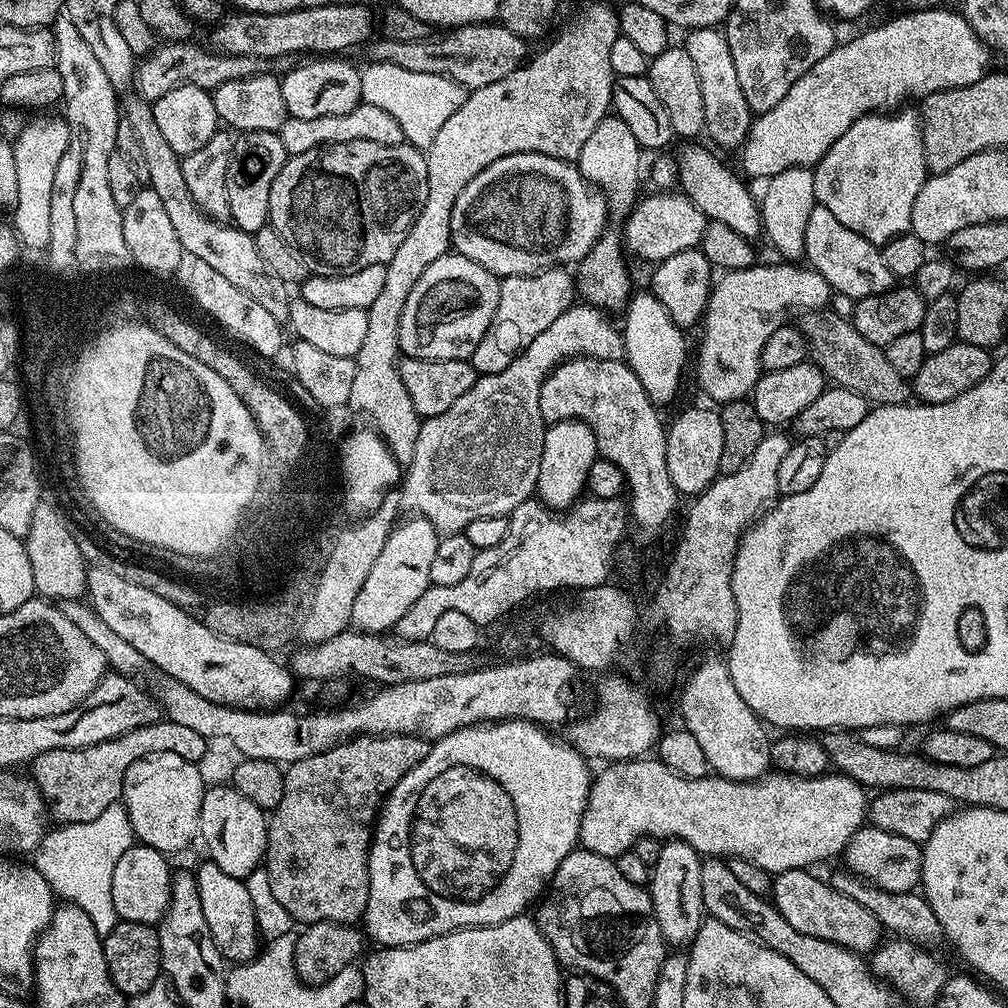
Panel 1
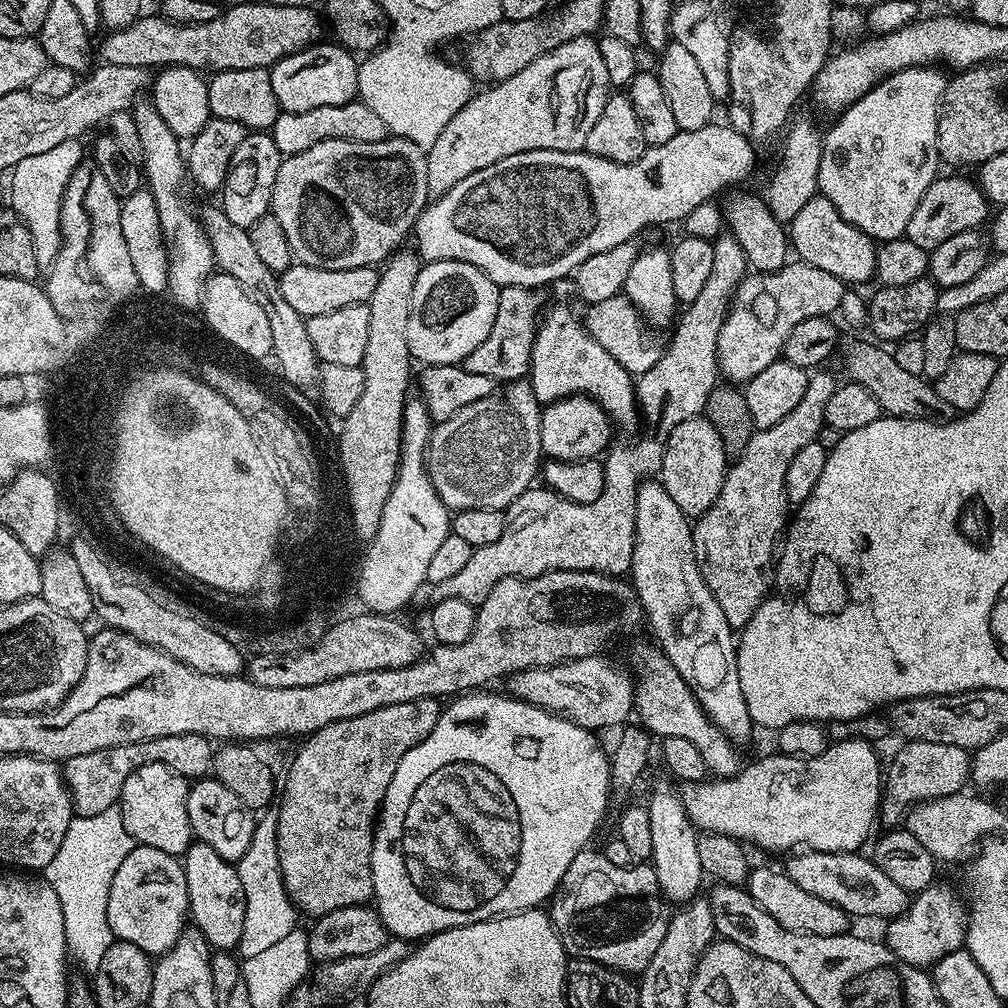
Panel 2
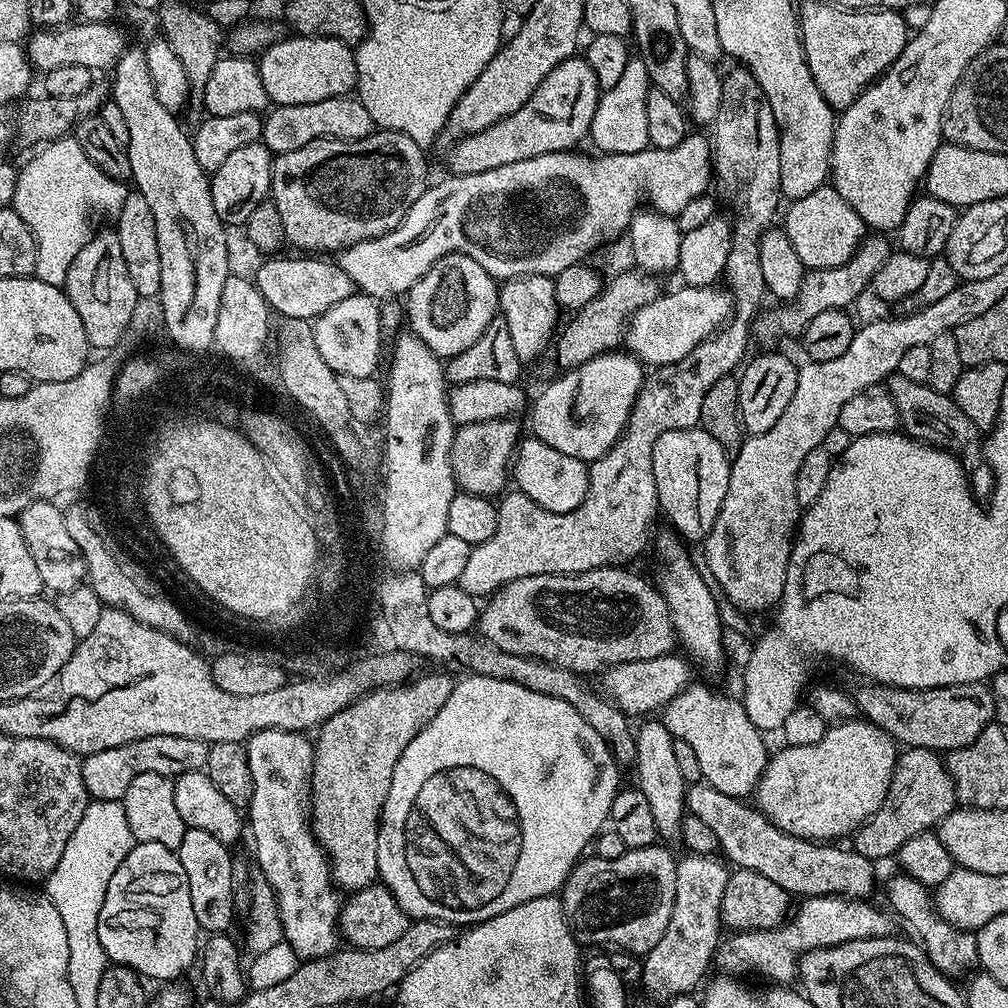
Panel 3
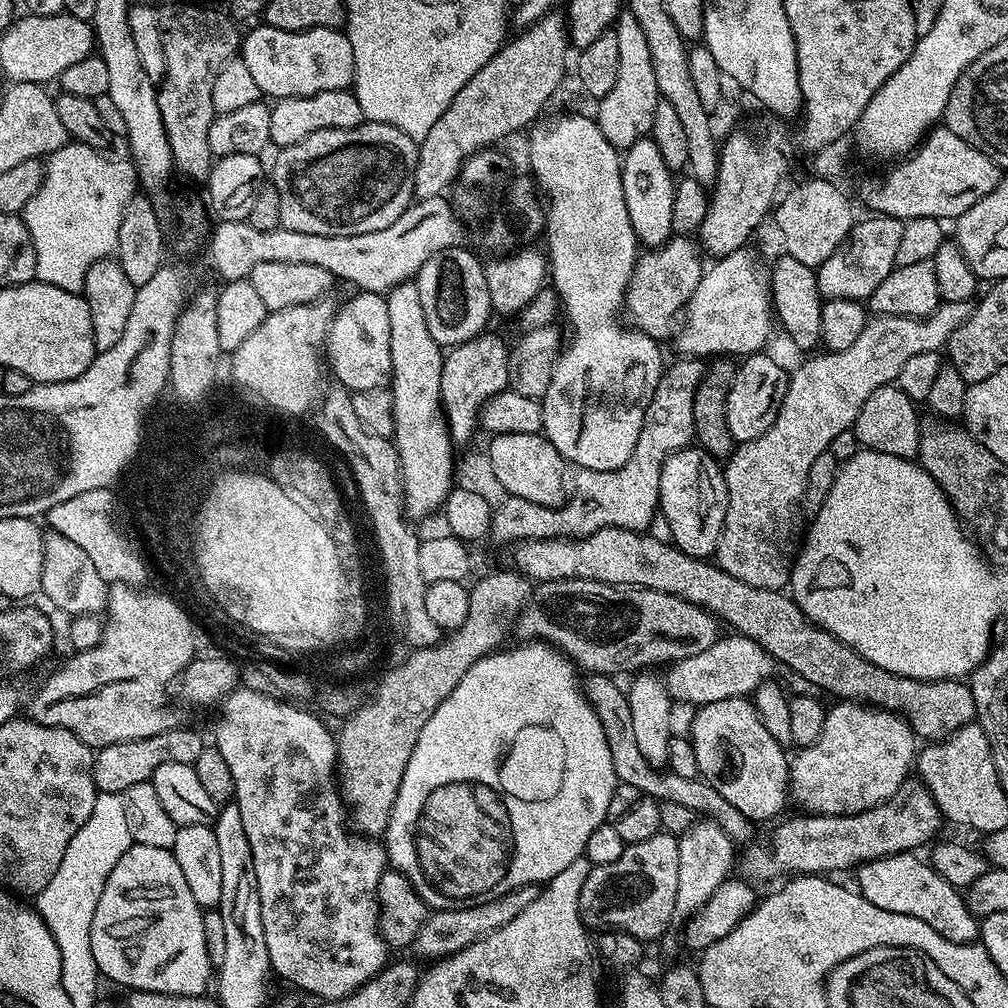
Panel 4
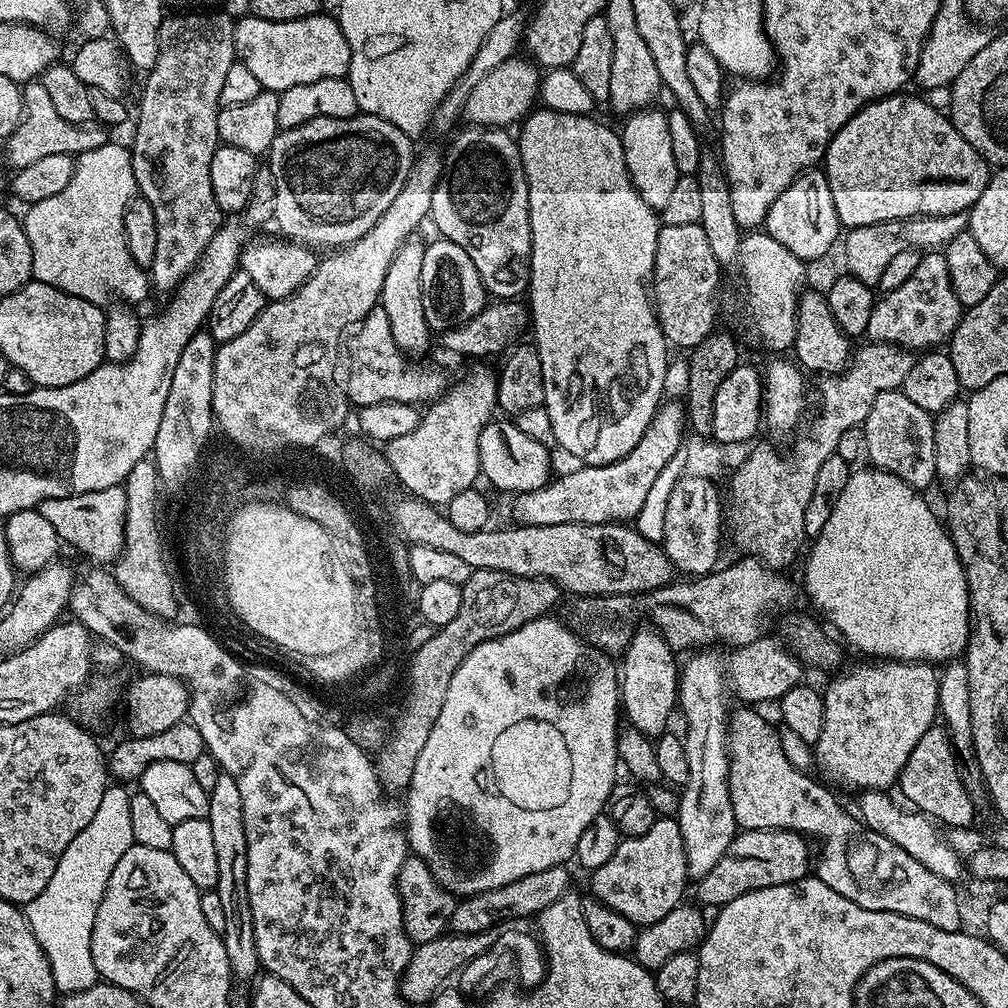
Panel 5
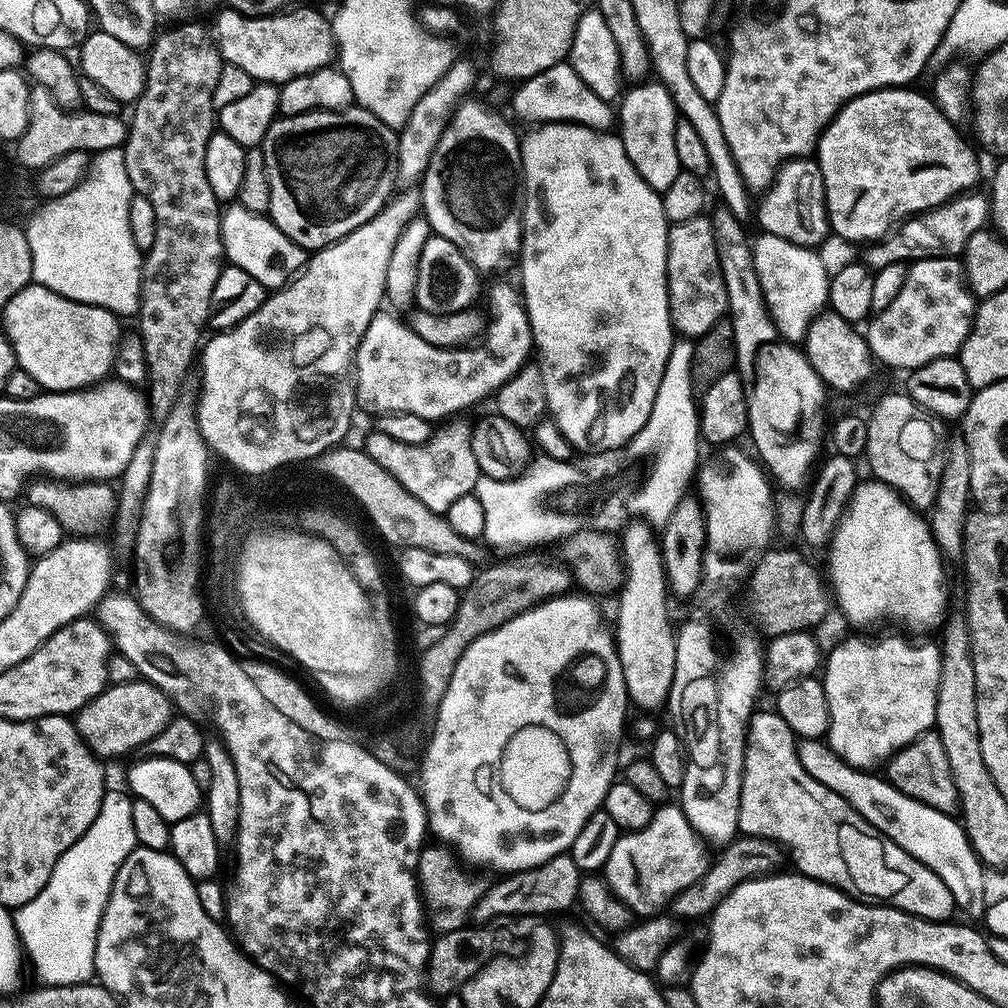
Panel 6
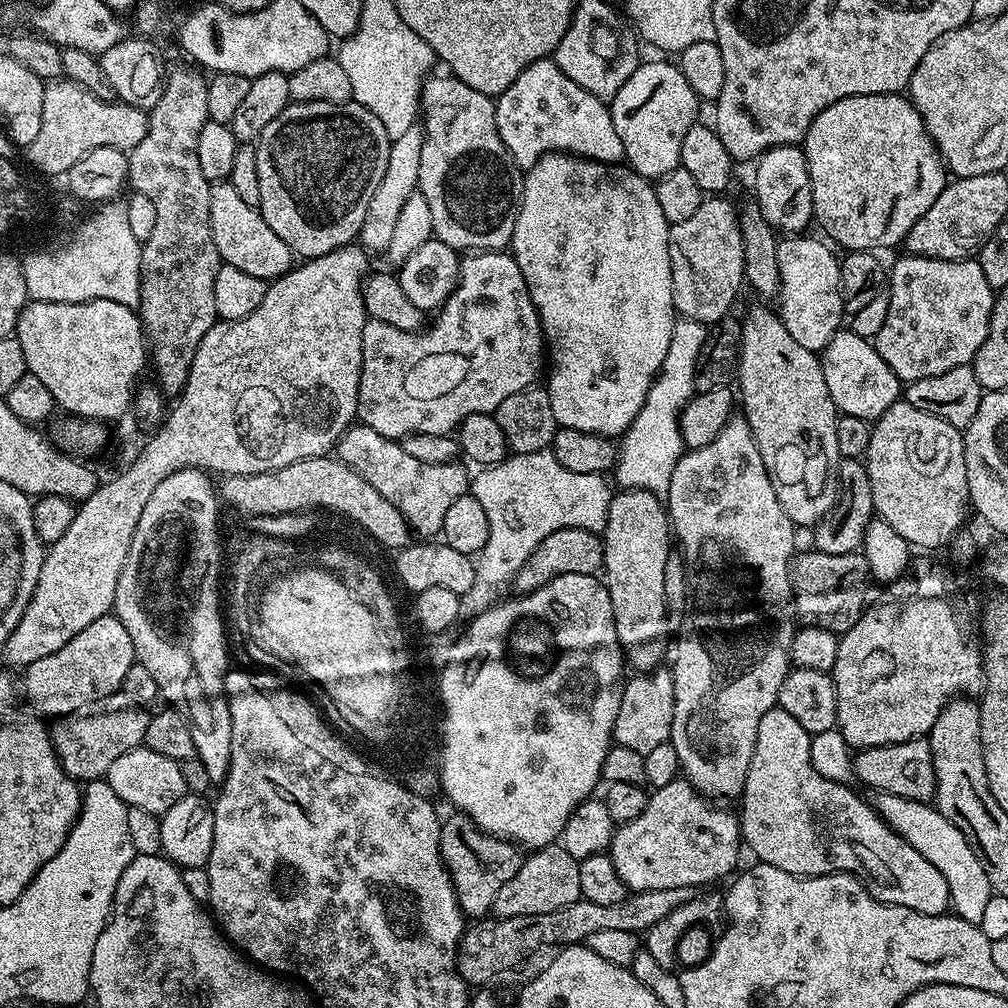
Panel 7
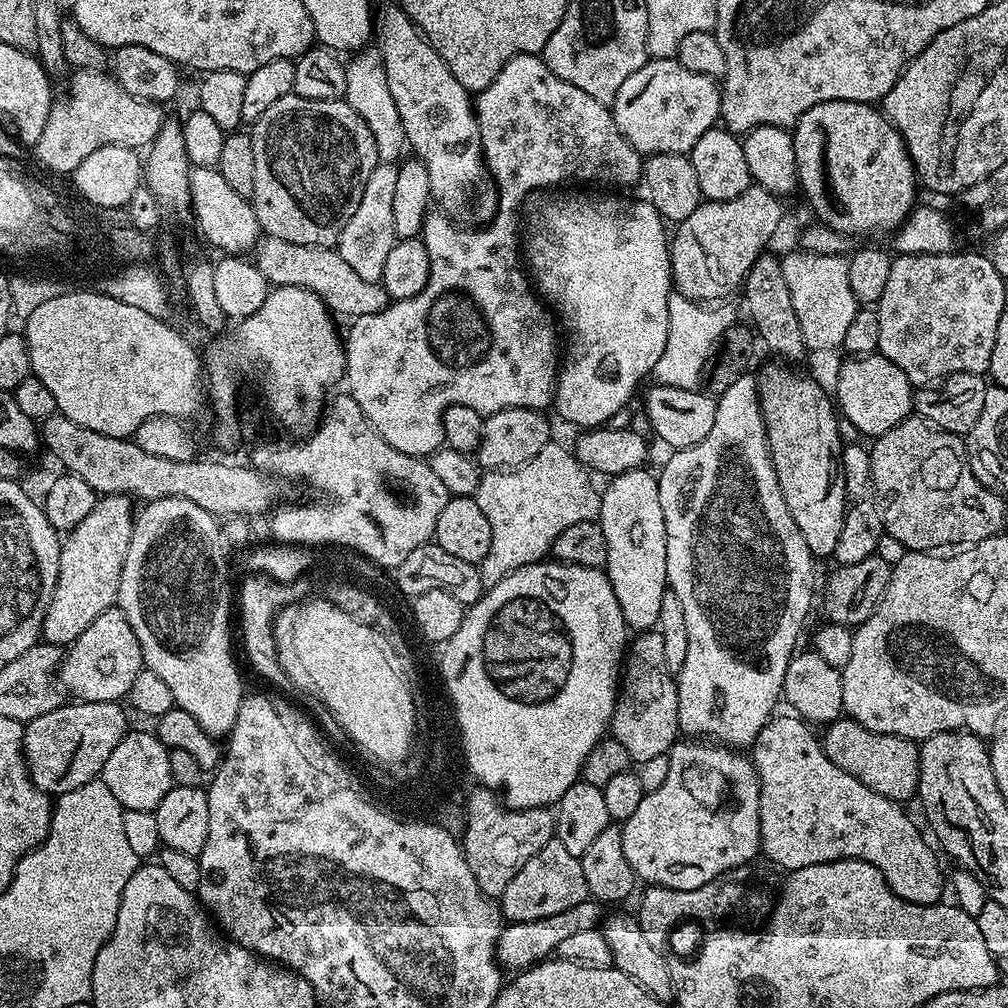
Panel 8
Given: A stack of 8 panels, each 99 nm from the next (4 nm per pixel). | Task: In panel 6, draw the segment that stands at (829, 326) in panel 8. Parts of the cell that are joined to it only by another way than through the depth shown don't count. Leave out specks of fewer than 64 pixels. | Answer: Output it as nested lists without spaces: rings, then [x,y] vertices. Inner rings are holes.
[[[768,232],[754,240],[756,273],[768,313],[772,315],[780,335],[789,342],[803,341],[828,302],[830,268],[824,265],[818,252],[815,247],[804,247]]]

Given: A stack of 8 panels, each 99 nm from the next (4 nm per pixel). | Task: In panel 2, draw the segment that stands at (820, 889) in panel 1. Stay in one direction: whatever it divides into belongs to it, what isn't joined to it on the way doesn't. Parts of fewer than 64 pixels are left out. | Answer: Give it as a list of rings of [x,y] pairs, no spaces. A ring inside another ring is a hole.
[[[753,867],[748,873],[746,891],[752,895],[754,902],[758,902],[758,906],[762,906],[762,910],[766,910],[766,914],[770,914],[770,918],[774,918],[774,922],[778,922],[778,926],[786,930],[819,936],[842,936],[849,931],[850,917],[847,912],[802,890],[802,886],[788,877],[787,871]]]

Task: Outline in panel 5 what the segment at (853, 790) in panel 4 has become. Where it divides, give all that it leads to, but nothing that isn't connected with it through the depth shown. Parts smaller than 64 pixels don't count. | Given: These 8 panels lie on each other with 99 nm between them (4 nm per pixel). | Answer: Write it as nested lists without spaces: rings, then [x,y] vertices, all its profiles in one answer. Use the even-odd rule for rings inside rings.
[[[877,659],[875,662],[864,662],[868,664],[860,664],[857,668],[852,668],[849,672],[841,671],[828,684],[828,689],[823,689],[824,705],[826,706],[826,722],[822,726],[822,734],[818,738],[818,742],[814,745],[814,760],[820,768],[833,780],[833,785],[841,784],[844,788],[865,789],[883,789],[888,790],[899,781],[902,766],[906,766],[906,758],[910,758],[910,750],[914,750],[914,746],[918,746],[918,738],[922,738],[922,734],[926,734],[926,730],[930,730],[938,720],[938,672],[931,663],[928,662],[909,662],[906,660],[882,660]]]

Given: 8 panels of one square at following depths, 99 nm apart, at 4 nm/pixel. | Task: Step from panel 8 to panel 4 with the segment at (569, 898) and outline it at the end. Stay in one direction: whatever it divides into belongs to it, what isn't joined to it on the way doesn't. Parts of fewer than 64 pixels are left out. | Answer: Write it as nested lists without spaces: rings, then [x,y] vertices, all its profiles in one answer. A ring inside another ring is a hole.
[[[527,884],[518,890],[510,890],[502,894],[502,898],[494,898],[494,902],[486,902],[469,908],[455,908],[454,910],[442,908],[429,911],[428,920],[422,926],[420,933],[416,935],[411,951],[417,952],[424,960],[429,957],[437,960],[452,956],[458,950],[466,950],[466,946],[486,938],[494,930],[506,926],[506,922],[518,918],[518,914],[522,914],[522,910],[526,910],[526,906],[530,906],[530,902],[534,902],[534,898],[538,898],[539,893],[540,888],[537,885]]]

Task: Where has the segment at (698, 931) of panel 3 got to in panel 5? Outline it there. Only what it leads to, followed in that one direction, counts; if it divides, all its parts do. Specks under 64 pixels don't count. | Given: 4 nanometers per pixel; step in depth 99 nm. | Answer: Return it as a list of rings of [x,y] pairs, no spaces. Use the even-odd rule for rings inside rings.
[[[696,650],[691,653],[688,661],[683,661],[680,673],[680,691],[678,693],[678,708],[684,711],[684,724],[688,729],[682,732],[686,746],[686,759],[690,762],[690,778],[680,792],[680,811],[678,823],[682,830],[682,842],[686,850],[686,866],[689,877],[693,881],[701,880],[710,869],[718,863],[718,858],[726,854],[726,846],[736,837],[738,825],[734,818],[734,806],[730,802],[728,789],[728,721],[730,707],[730,688],[726,683],[726,664],[716,650]]]

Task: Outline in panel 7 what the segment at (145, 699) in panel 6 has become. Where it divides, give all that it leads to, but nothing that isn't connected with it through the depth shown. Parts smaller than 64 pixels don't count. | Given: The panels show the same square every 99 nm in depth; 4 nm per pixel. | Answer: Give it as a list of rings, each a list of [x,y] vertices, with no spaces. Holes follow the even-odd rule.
[[[121,690],[90,702],[69,716],[61,716],[51,725],[52,745],[68,776],[77,782],[101,779],[115,760],[122,758],[122,754],[134,747],[132,720],[140,726],[145,723],[146,716],[140,712],[132,716],[132,709],[134,703],[131,697]]]

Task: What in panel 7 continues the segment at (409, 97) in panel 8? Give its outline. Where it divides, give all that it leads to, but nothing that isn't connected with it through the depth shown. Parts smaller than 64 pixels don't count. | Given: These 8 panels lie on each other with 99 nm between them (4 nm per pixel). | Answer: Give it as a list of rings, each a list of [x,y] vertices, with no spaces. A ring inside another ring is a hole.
[[[432,74],[425,79],[424,87],[420,90],[419,107],[422,109],[422,131],[424,141],[422,142],[422,158],[418,162],[418,178],[420,183],[418,190],[426,198],[427,204],[430,205],[430,218],[434,218],[432,227],[435,239],[446,242],[446,246],[457,250],[504,250],[512,243],[514,234],[514,222],[516,221],[516,210],[520,207],[520,193],[522,191],[522,169],[514,162],[510,150],[502,142],[502,138],[496,129],[496,101],[491,96],[482,94],[474,90],[471,86],[466,86],[458,77],[451,74],[445,76],[436,76]]]

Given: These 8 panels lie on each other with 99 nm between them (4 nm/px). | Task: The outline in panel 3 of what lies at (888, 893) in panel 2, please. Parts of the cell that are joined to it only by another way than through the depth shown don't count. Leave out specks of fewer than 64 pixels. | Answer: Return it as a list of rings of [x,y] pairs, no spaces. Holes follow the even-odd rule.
[[[703,782],[688,784],[684,806],[687,815],[702,818],[702,822],[710,826],[719,851],[729,865],[754,870],[770,878],[770,882],[782,886],[782,890],[793,897],[844,896],[848,900],[868,900],[876,888],[873,861],[867,860],[851,847],[836,848],[840,846],[832,842],[803,840],[783,832],[771,824],[758,808],[739,796],[722,794],[722,790],[714,790],[714,786]]]

